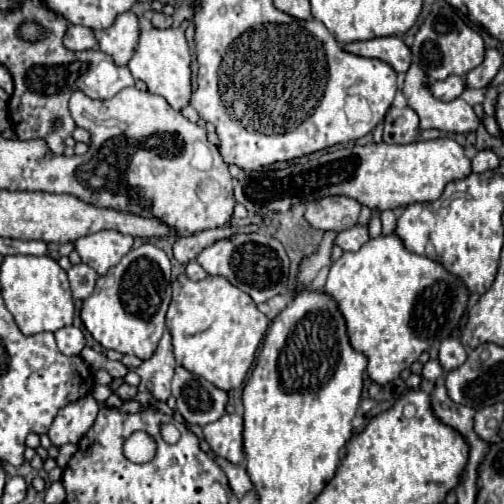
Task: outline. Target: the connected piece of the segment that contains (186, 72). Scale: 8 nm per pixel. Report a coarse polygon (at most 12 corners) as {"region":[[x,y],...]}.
{"region":[[178,28],[141,32],[131,74],[177,112],[191,100],[191,52]]}

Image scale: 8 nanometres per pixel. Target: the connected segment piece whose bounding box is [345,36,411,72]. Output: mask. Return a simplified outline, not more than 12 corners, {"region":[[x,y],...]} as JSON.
{"region":[[397,36],[345,44],[357,56],[407,72],[411,50]]}

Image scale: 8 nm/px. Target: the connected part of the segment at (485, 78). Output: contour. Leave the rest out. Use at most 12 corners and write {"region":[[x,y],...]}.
{"region":[[487,50],[485,60],[465,76],[467,88],[485,88],[503,64]]}

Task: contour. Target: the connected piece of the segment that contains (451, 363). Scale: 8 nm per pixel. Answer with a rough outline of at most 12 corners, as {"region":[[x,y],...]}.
{"region":[[457,338],[439,346],[439,364],[445,372],[459,368],[467,352]]}

